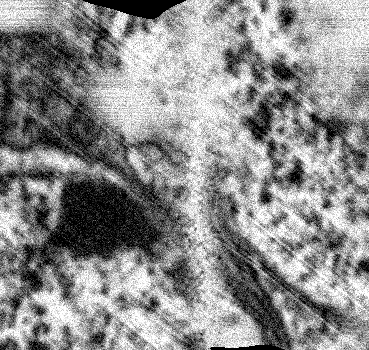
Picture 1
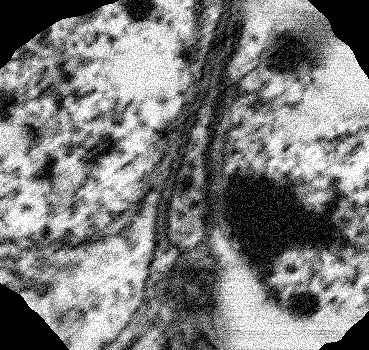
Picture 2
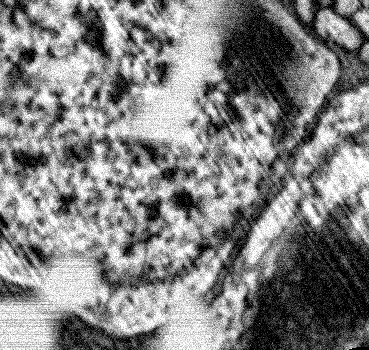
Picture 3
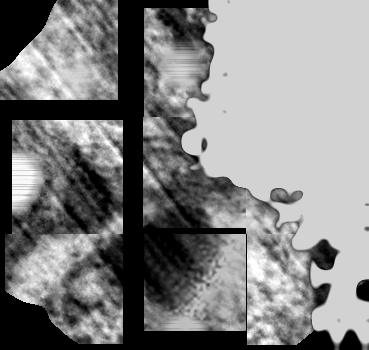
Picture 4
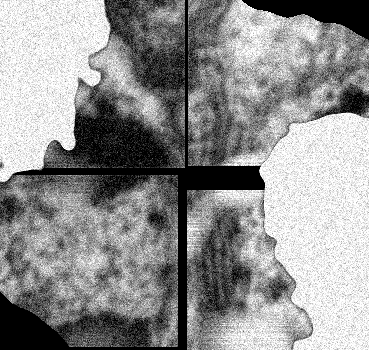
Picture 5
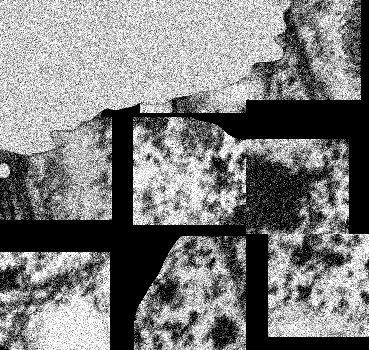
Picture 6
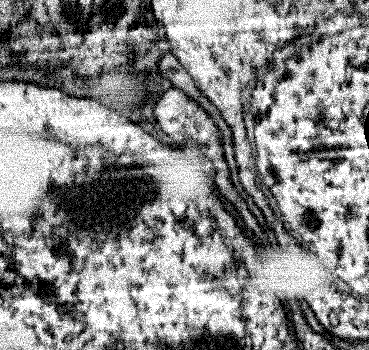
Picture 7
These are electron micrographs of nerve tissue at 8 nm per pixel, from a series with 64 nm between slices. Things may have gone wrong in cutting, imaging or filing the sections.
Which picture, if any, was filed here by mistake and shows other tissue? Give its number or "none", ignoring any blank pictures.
3

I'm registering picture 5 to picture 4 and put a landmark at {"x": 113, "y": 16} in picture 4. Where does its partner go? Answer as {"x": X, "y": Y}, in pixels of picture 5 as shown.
{"x": 323, "y": 73}

